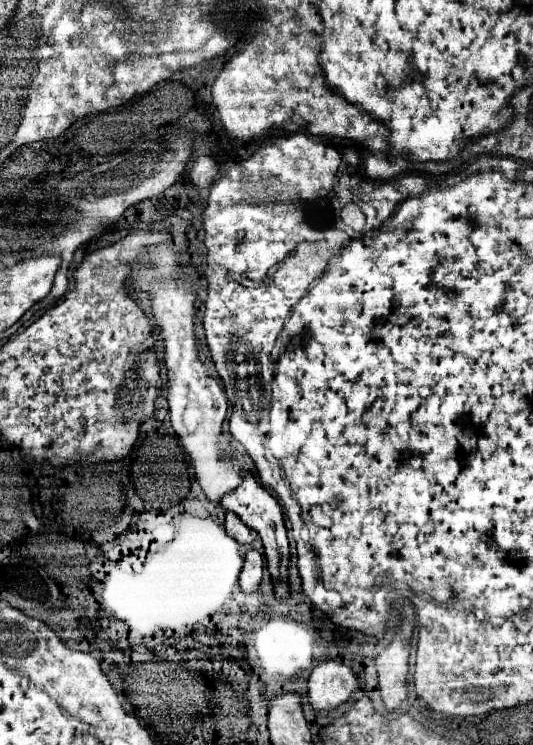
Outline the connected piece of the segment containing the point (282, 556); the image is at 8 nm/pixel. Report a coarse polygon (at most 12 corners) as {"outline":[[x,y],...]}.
{"outline":[[250,471],[220,499],[254,529],[278,599],[288,595],[288,537],[278,501]]}

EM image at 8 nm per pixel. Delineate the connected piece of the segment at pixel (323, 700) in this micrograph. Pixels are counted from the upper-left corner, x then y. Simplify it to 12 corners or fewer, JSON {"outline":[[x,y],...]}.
{"outline":[[326,659],[308,679],[316,713],[334,711],[358,687],[340,659]]}

